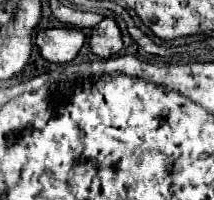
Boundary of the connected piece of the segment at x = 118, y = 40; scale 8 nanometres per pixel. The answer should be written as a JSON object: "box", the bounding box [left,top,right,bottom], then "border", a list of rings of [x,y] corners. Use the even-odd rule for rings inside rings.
{"box":[91,18,123,58],"border":[[[105,18],[101,20],[91,34],[91,52],[97,54],[99,58],[111,58],[123,48],[123,36],[121,30],[115,22],[115,18]]]}

